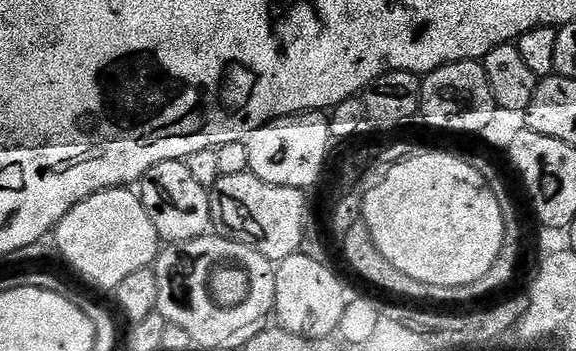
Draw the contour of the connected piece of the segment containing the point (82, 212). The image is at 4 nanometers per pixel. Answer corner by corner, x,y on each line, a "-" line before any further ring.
130,188
106,189
73,207
53,230
59,253
88,281
99,289
114,291
133,271
154,266
161,242
138,192

